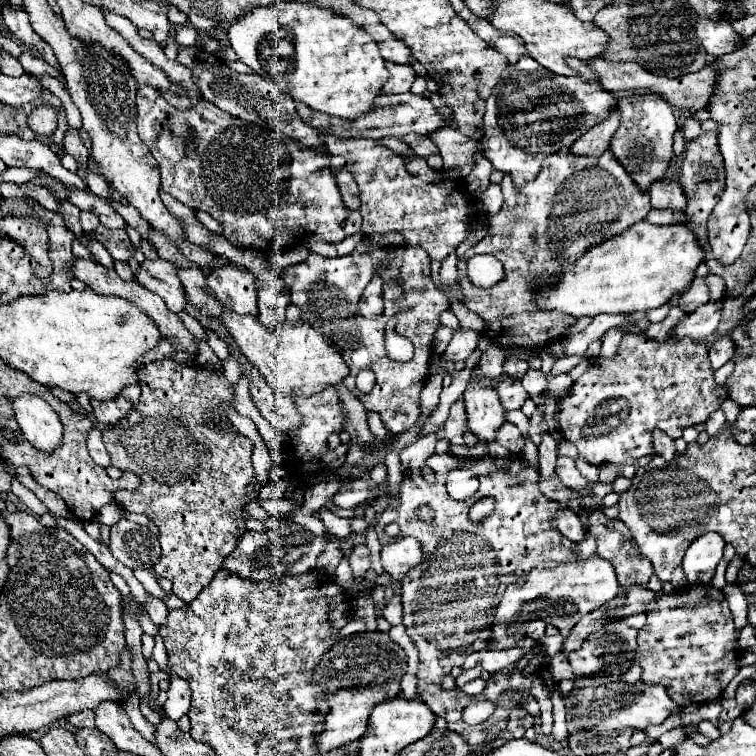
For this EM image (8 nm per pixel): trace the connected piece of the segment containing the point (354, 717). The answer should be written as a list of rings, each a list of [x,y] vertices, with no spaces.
[[[372,631],[344,637],[314,671],[314,679],[328,687],[330,713],[324,721],[324,733],[318,735],[318,751],[326,753],[340,745],[350,745],[366,733],[368,717],[374,705],[394,699],[400,691],[400,679],[406,673],[406,653],[390,639],[388,633]]]

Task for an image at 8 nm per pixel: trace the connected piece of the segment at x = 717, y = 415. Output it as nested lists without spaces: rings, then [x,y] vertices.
[[[720,409],[714,411],[704,425],[706,425],[706,433],[708,433],[708,435],[718,435],[718,433],[724,429],[724,425],[726,425],[726,415],[724,415],[724,411],[720,411]]]

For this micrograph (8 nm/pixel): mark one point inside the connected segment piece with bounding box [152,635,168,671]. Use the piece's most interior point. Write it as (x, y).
(159, 654)

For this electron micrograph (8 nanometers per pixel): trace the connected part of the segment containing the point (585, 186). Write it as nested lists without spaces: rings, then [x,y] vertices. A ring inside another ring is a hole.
[[[610,151],[602,157],[554,153],[546,157],[534,181],[516,185],[512,177],[504,175],[500,187],[504,193],[500,213],[490,217],[486,237],[460,257],[458,283],[462,301],[470,311],[482,317],[484,335],[492,343],[500,347],[540,351],[564,339],[566,329],[576,323],[576,317],[564,315],[564,331],[514,331],[514,327],[504,331],[504,319],[520,313],[538,313],[540,309],[536,309],[536,293],[532,293],[532,285],[536,285],[536,289],[540,289],[540,285],[552,285],[556,273],[560,273],[560,257],[564,257],[564,261],[574,261],[584,249],[606,241],[606,237],[616,237],[616,233],[624,233],[624,229],[644,221],[652,209],[650,195],[640,191]],[[476,253],[494,255],[506,267],[506,277],[490,289],[472,287],[466,277],[466,259]]]

